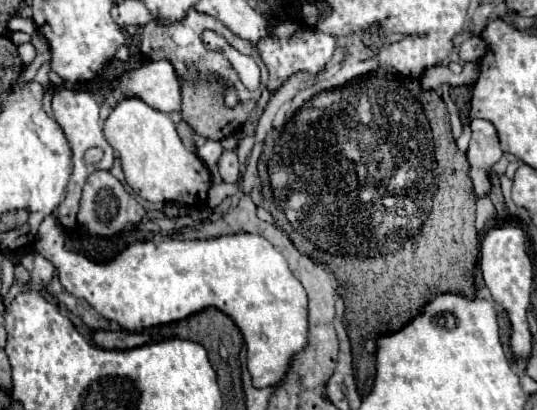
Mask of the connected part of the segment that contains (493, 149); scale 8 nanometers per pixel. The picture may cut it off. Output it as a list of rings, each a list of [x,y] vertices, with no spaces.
[[[473,119],[471,121],[471,143],[467,151],[467,159],[471,163],[471,181],[475,185],[475,193],[481,197],[489,193],[489,179],[487,169],[499,161],[503,155],[497,129],[487,119]]]

